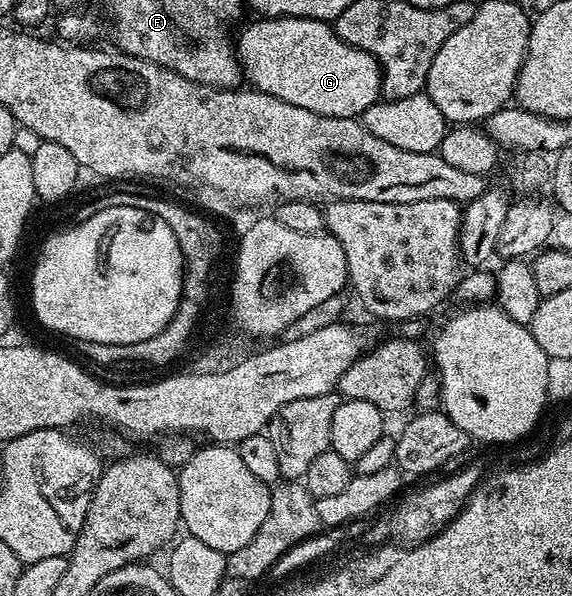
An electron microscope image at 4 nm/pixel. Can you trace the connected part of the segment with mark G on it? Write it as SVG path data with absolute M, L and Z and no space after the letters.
M260 17L238 35L238 58L243 71L253 88L265 91L290 105L310 109L322 117L354 119L363 116L370 105L378 102L382 95L380 62L370 53L350 45L334 30L331 22L323 19L289 19L287 17Z

